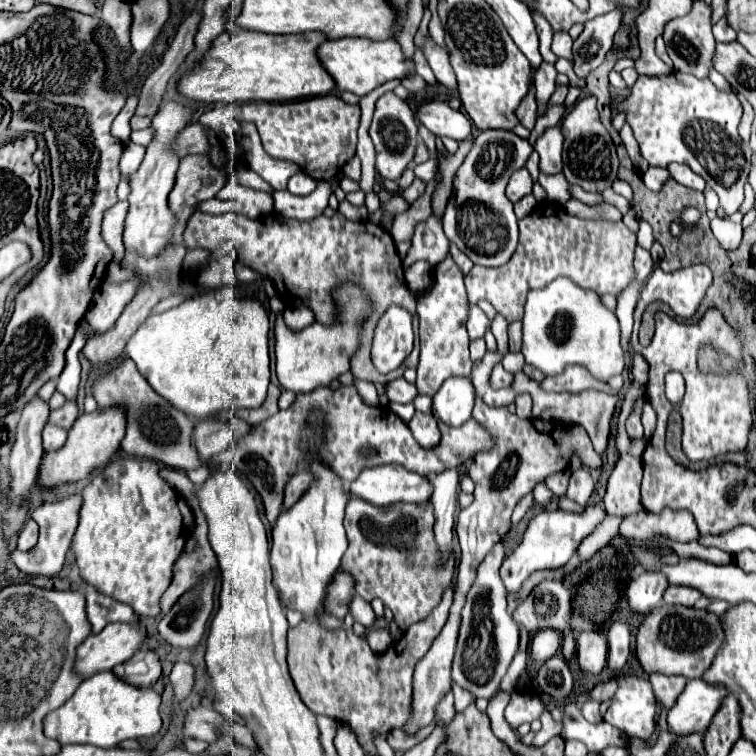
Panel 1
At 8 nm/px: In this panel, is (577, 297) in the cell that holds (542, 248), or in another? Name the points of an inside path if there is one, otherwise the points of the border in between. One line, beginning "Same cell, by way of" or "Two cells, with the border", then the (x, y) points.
Two cells, with the border (522, 321), (525, 315), (528, 293), (534, 289), (544, 288), (554, 279), (560, 277), (569, 277), (580, 287), (596, 291), (596, 293), (602, 296)

